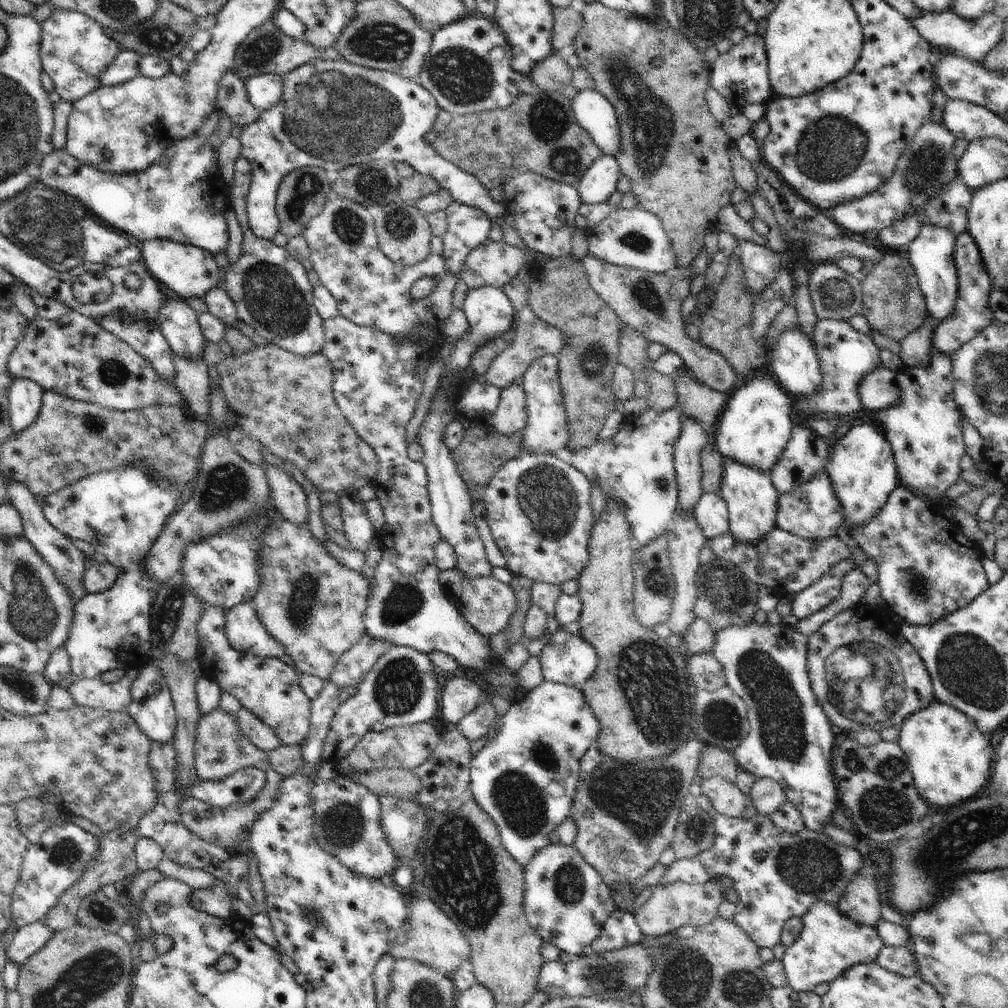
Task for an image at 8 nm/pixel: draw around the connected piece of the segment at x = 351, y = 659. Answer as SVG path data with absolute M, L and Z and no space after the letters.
M366 631L361 639L340 657L329 680L337 684L340 690L348 686L357 687L374 663L390 649L397 647L387 640L371 637Z

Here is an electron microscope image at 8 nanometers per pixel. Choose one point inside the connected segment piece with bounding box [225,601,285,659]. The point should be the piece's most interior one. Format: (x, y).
(245, 631)

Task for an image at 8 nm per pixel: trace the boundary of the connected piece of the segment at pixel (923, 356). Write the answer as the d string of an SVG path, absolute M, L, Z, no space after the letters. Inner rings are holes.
M928 315L918 330L910 332L900 342L898 356L902 364L926 366L929 363L932 351L931 337L934 329L934 318Z

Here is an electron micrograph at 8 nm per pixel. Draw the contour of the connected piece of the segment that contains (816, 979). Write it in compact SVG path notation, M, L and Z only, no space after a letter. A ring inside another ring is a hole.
M814 903L801 921L802 930L798 938L786 947L781 960L788 984L799 993L813 991L822 982L830 984L841 972L855 964L874 962L884 945L875 926L853 921L836 903Z

